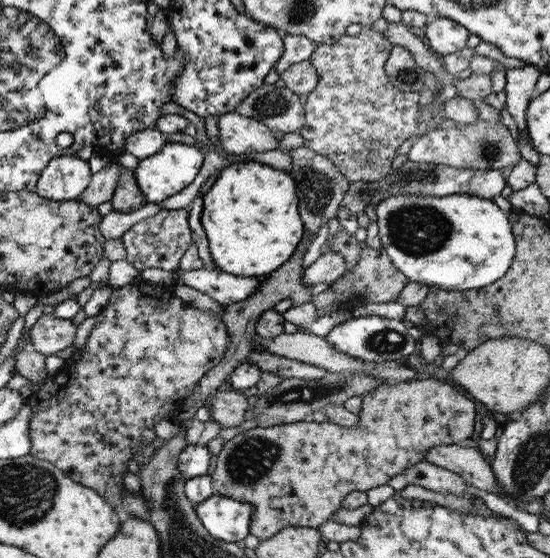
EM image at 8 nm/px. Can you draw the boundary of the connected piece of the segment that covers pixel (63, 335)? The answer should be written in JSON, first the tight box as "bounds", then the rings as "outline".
{"bounds":[28,314,75,355],"outline":[[[42,314],[28,330],[30,342],[39,354],[53,355],[73,343],[75,328],[71,320]]]}

